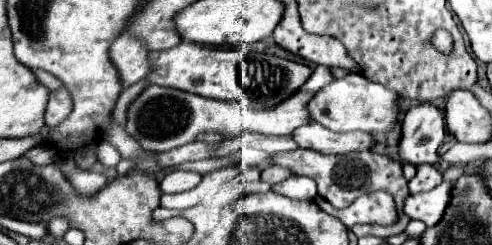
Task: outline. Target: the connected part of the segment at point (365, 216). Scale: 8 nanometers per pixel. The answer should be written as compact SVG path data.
M370 192L356 198L348 208L338 210L322 196L316 196L314 202L330 216L336 216L344 222L346 228L352 228L354 224L394 224L398 220L396 204L390 192Z

